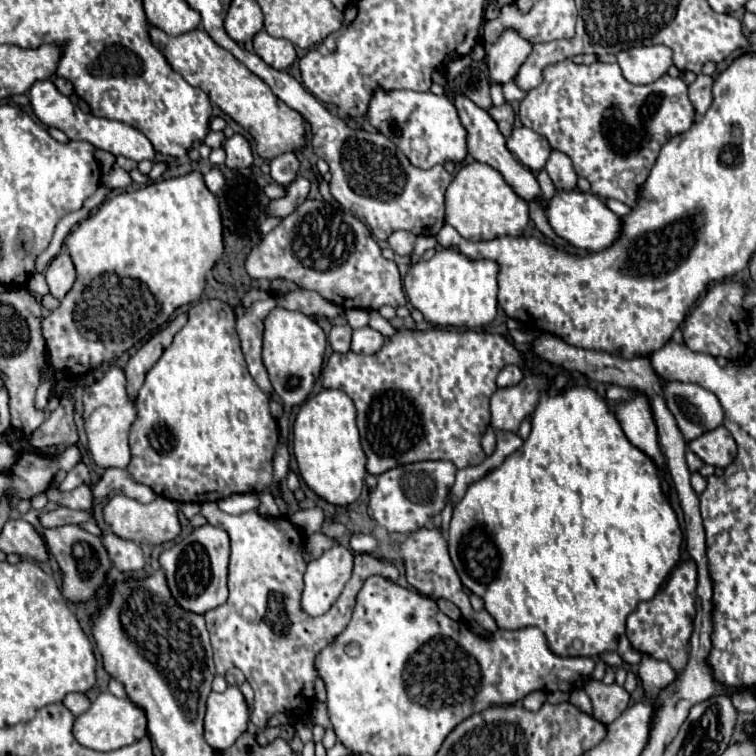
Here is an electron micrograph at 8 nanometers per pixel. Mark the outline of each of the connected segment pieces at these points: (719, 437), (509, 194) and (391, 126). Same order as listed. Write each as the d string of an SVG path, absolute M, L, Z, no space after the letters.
M723 425L691 441L689 449L697 453L707 465L723 467L723 469L729 467L737 455L737 443L733 441L731 433Z
M473 161L465 163L445 193L447 223L457 229L457 233L469 241L491 241L497 237L519 237L529 223L529 205L519 199L513 189L505 183L501 173L493 167Z
M393 91L393 93L377 93L369 105L369 121L371 125L389 137L413 165L421 169L431 169L435 165L445 165L453 161L455 165L463 163L467 157L467 129L463 127L457 107L445 95L415 93L415 91Z

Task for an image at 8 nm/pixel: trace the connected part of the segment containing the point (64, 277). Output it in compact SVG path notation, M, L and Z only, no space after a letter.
M67 251L59 253L51 261L51 265L45 271L45 279L51 289L51 295L57 299L63 299L71 291L71 287L75 283L75 265Z

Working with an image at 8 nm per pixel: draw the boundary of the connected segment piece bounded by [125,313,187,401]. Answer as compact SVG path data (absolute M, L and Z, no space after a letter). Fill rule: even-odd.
M177 315L161 333L153 335L127 363L125 367L125 377L127 377L127 395L131 401L137 399L137 393L143 385L143 379L147 371L159 361L161 353L165 351L165 341L171 341L173 335L187 323L187 315ZM171 337L171 339L169 339Z

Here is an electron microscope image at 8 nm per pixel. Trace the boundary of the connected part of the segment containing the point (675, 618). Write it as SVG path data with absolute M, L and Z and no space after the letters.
M693 561L679 563L673 569L667 585L659 589L653 599L643 601L627 617L627 637L633 643L633 647L655 659L667 661L677 673L685 669L687 655L689 655L689 637L693 631L693 619L697 615L695 589L697 589L697 567L693 565Z

